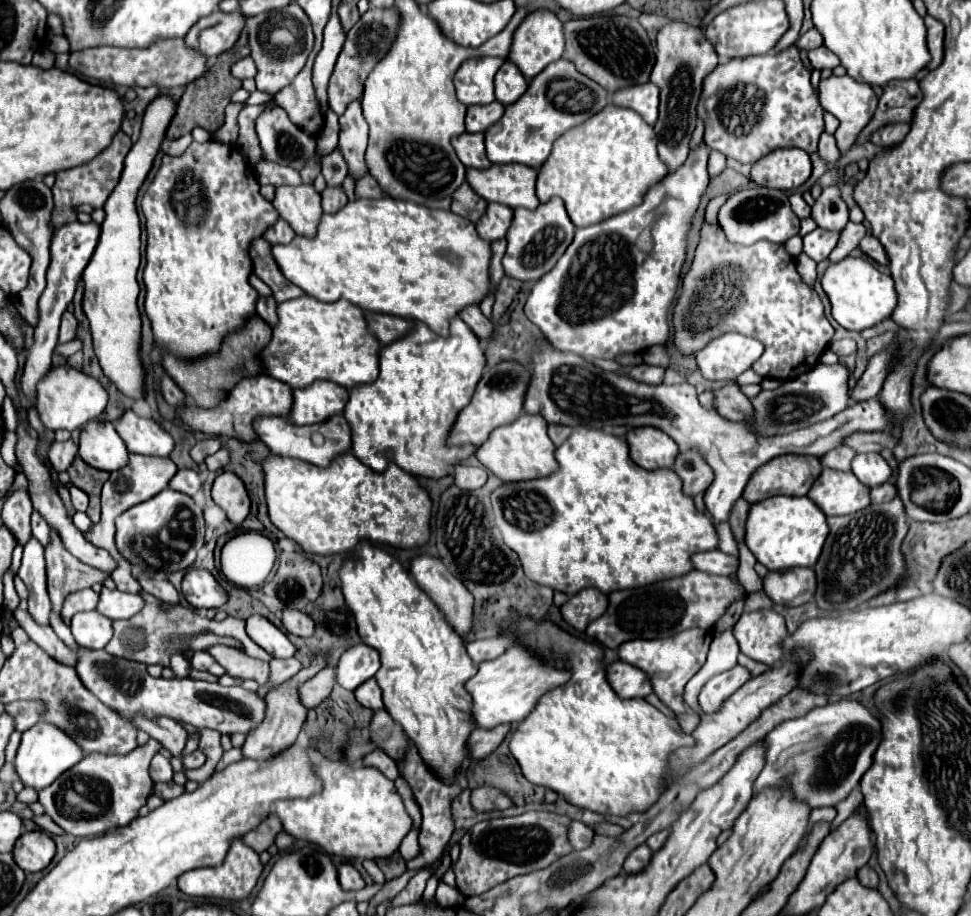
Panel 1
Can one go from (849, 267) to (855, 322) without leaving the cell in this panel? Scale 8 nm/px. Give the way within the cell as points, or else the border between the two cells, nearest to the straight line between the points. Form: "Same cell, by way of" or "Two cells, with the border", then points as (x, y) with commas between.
Same cell, by way of (860, 289)

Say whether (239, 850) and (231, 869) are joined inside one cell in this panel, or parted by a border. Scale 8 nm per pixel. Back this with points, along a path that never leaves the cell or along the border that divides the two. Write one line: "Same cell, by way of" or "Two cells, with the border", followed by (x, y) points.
Same cell, by way of (242, 860)

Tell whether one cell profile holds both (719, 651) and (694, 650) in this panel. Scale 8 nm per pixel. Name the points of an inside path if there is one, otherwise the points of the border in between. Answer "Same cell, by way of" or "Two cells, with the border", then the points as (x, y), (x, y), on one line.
Two cells, with the border (688, 710), (687, 704), (683, 699), (686, 684), (706, 663), (707, 653), (715, 633)

